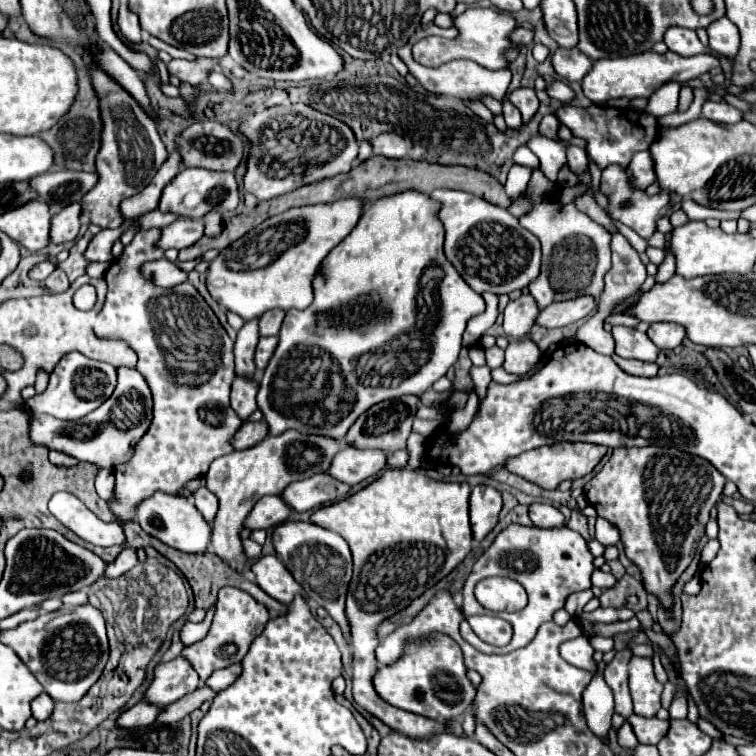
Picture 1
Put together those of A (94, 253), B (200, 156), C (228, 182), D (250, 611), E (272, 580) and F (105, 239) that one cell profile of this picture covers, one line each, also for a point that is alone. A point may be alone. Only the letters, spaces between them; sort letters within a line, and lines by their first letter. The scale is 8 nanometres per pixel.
A F
B
C
D
E

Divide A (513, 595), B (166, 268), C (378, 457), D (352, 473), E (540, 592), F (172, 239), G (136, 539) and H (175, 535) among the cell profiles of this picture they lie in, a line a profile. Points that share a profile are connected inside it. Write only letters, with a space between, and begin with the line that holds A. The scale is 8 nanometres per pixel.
A
B
C D
E
F
G
H

